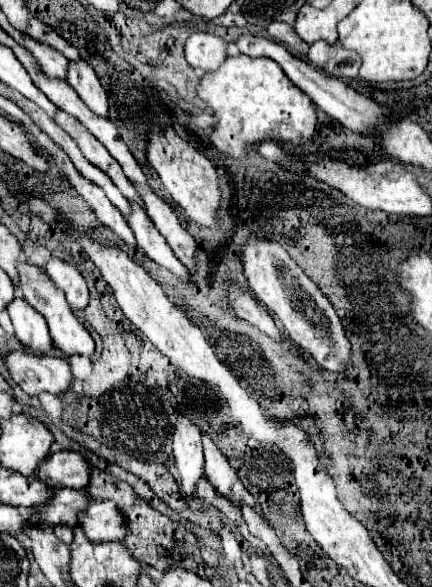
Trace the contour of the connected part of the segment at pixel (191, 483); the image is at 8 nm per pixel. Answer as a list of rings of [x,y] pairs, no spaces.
[[[179,417],[175,423],[173,455],[179,469],[181,489],[187,495],[195,493],[195,485],[203,475],[203,447],[199,427],[187,417]]]

